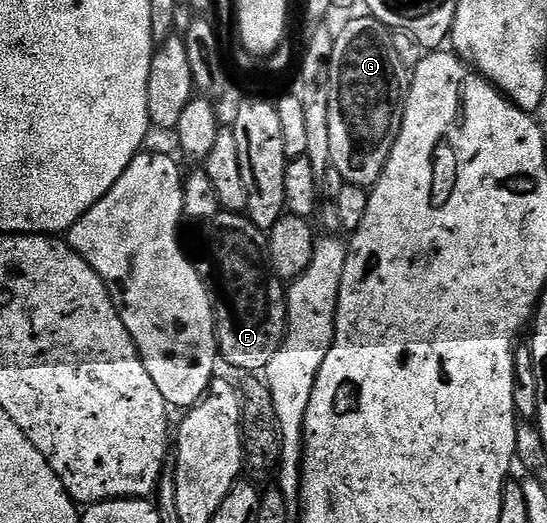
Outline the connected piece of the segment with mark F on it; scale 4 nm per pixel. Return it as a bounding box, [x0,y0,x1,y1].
[191,210,287,374]

